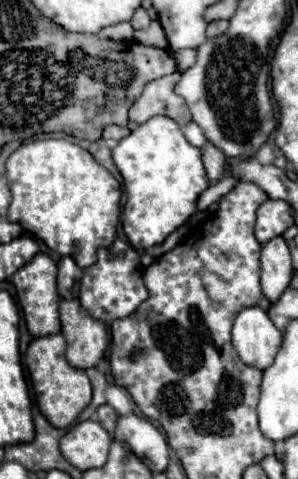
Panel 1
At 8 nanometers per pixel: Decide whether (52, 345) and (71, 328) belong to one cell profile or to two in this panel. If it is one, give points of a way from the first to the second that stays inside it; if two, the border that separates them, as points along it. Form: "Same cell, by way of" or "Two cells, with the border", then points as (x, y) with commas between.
Two cells, with the border (61, 333), (66, 340), (65, 356), (67, 362), (76, 369), (85, 370)

